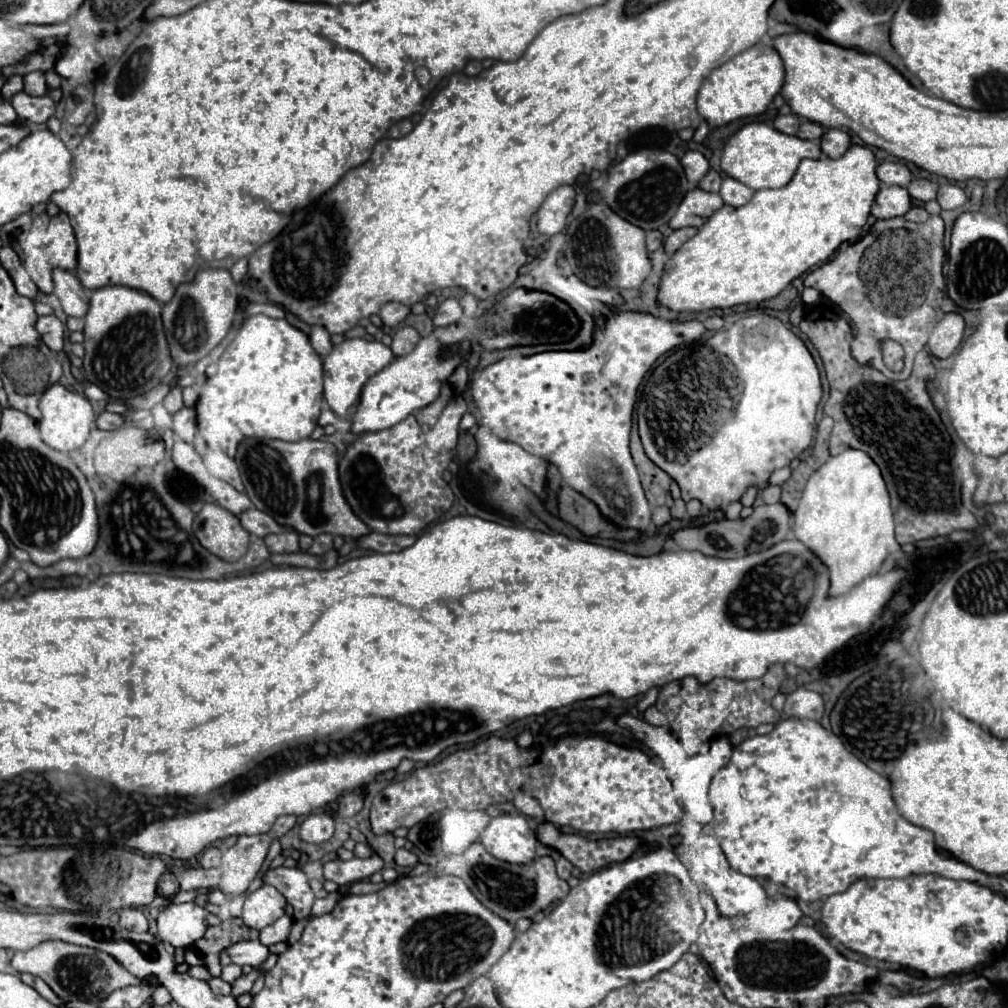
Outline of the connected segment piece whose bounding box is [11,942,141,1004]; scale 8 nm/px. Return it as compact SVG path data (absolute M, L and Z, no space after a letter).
M45 942L31 950L15 952L11 966L17 972L29 972L45 980L61 1000L81 1000L91 1004L99 1004L101 1000L105 1000L105 996L119 988L141 982L137 976L121 968L121 964L117 964L117 960L113 960L113 956L109 956L107 952L97 952L95 948L75 946L69 942Z

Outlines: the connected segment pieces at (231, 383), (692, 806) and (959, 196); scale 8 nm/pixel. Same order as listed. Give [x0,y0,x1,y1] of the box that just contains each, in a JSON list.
[[197,314,323,458],[617,714,731,824],[937,184,965,210]]

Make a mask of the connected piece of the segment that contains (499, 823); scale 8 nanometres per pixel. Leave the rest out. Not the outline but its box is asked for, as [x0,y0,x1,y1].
[479,814,535,864]

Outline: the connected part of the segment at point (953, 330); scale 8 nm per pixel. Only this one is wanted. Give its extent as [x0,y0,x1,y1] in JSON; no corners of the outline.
[929,314,965,358]

